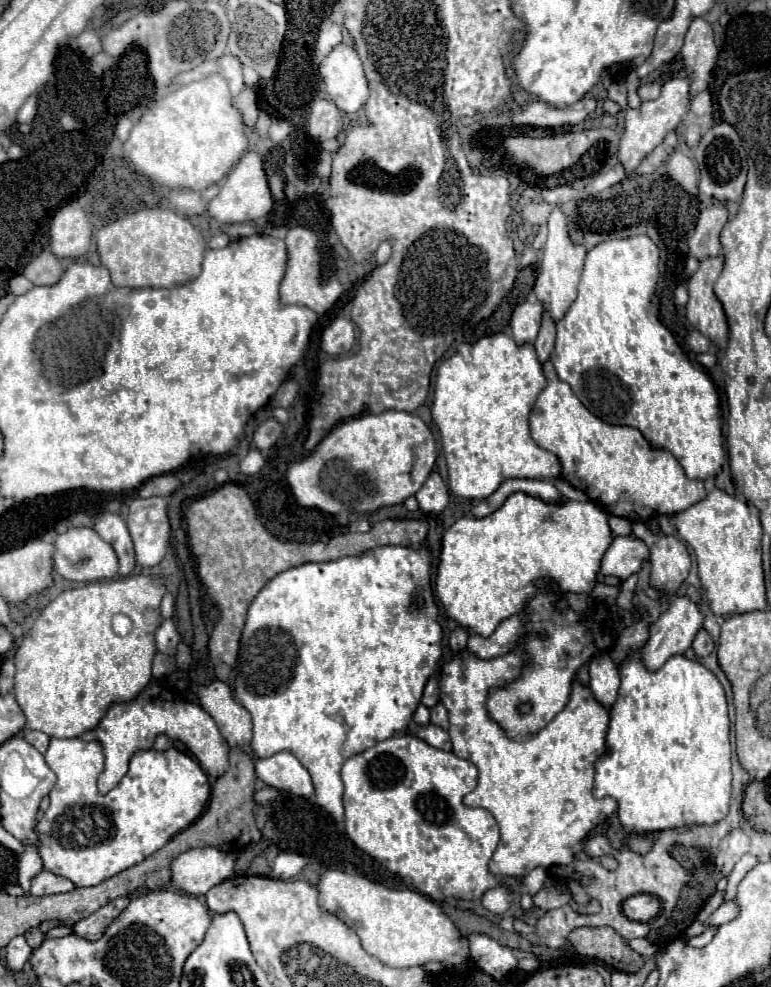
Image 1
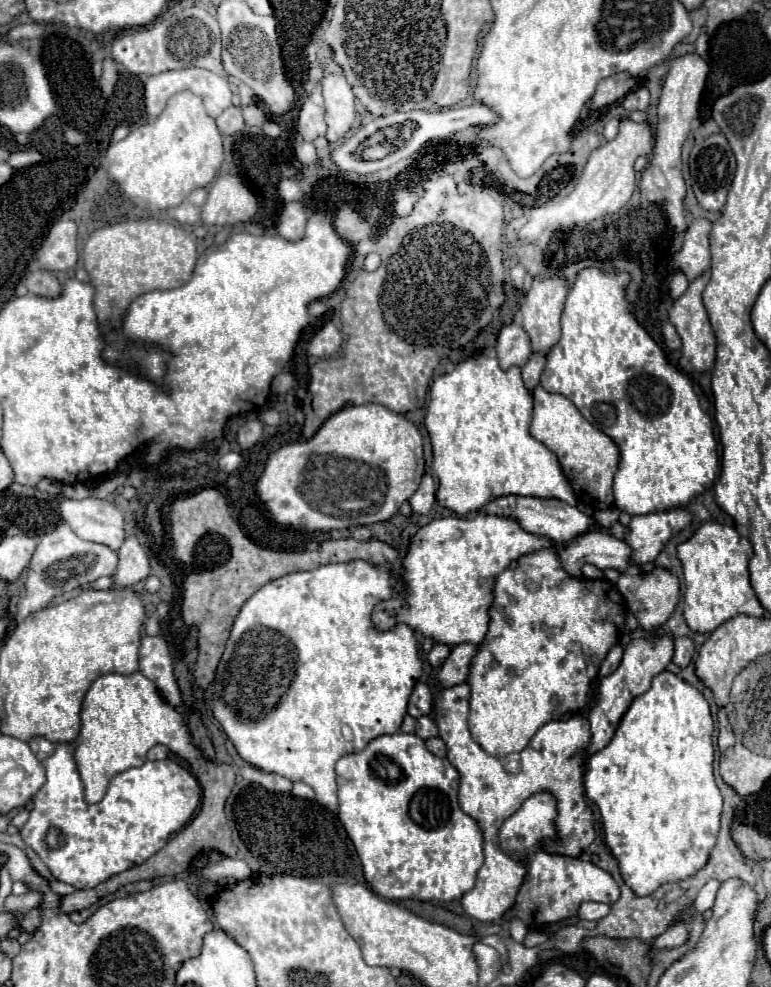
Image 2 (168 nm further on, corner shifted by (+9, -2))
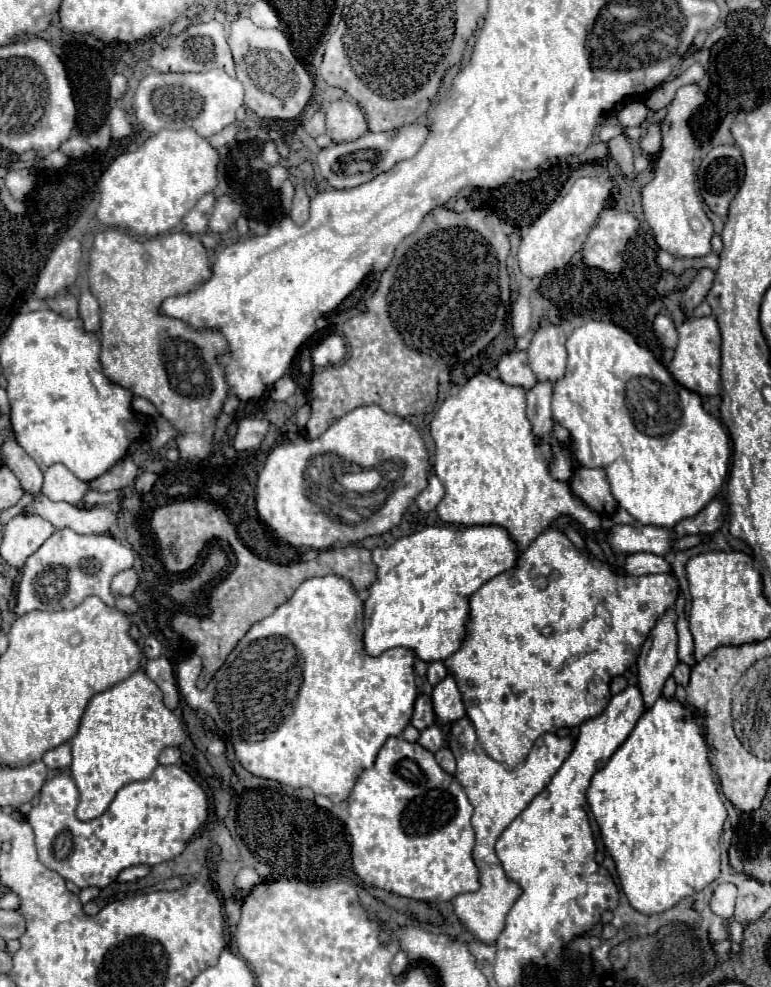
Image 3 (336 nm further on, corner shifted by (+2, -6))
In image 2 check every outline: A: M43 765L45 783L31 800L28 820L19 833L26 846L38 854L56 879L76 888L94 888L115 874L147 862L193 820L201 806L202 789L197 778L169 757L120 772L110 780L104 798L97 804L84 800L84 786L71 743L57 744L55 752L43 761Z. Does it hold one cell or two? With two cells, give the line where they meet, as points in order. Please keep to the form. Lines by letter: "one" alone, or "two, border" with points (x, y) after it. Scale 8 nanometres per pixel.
A: one

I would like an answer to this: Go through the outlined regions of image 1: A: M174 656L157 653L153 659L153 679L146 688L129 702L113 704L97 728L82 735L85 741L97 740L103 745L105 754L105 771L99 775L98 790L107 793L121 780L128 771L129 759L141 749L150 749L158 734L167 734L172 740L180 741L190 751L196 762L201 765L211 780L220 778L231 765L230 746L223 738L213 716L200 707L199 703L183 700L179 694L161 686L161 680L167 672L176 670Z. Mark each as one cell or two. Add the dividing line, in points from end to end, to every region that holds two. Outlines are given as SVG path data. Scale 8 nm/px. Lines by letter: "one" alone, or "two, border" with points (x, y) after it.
A: one

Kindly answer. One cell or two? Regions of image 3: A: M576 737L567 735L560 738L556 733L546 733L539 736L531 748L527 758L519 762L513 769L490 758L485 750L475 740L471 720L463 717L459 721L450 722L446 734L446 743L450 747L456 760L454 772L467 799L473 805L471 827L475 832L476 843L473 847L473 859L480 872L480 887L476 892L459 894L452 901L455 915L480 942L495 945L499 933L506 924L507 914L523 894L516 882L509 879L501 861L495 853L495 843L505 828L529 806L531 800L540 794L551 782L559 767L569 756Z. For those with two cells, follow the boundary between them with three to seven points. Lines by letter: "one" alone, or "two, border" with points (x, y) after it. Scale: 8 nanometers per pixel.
A: one

